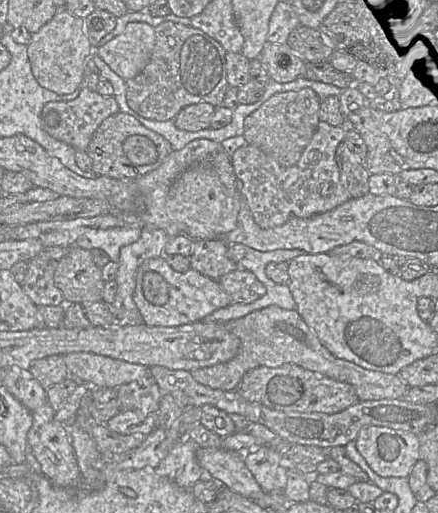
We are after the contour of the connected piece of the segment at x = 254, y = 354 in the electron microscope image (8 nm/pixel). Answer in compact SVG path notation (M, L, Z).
M273 305L224 324L226 329L241 341L238 354L228 362L190 372L198 383L212 389L232 391L238 387L243 376L249 371L261 366L277 368L285 364L298 365L331 379L349 383L355 389L359 401L403 399L410 389L410 386L399 378L399 373L388 374L365 369L353 362L334 356L296 309L286 310Z

